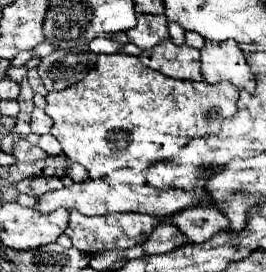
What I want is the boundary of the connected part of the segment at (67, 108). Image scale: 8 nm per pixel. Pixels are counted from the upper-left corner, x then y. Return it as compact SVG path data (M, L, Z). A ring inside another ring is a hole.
M101 53L97 57L97 65L85 75L85 79L63 91L53 91L47 95L45 113L53 119L51 135L61 143L63 153L71 161L81 163L89 175L99 177L121 167L141 171L151 163L175 157L193 138L216 135L225 119L222 112L231 110L226 112L233 115L238 97L238 88L228 82L209 84L205 81L171 79L159 71L145 67L141 59L133 55Z

